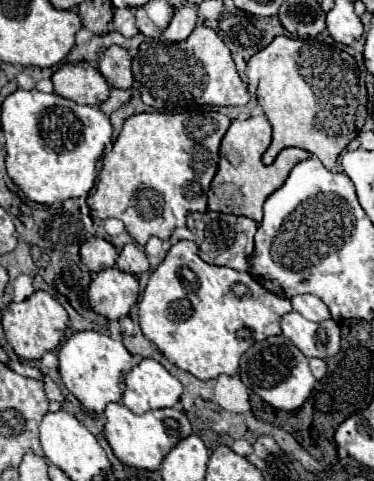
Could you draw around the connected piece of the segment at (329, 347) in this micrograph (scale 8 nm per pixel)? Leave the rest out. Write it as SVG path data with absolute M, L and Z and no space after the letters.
M293 310L281 318L281 330L307 358L335 356L341 346L339 324L333 318L311 322Z

